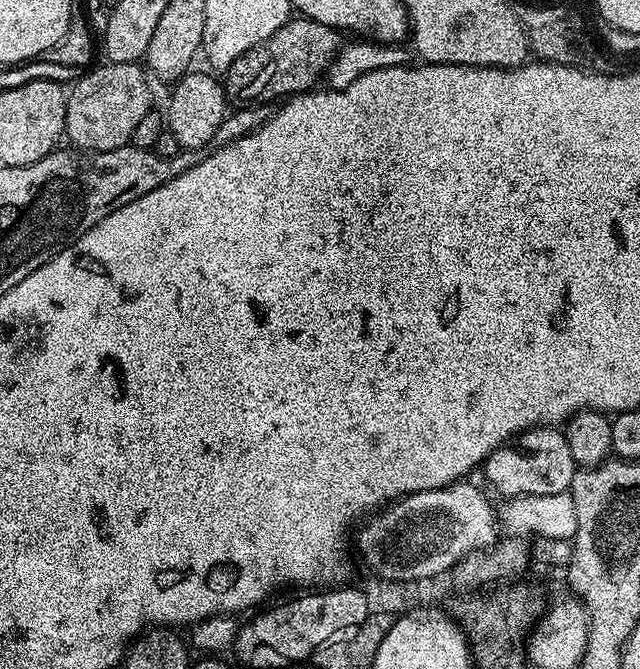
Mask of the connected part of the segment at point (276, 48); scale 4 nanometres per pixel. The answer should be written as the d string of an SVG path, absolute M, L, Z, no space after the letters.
M290 18L270 38L266 38L258 46L242 54L223 73L222 83L229 101L240 106L268 106L271 100L279 101L281 98L297 96L299 92L315 89L321 83L322 77L327 73L342 47L341 33L330 26L322 26L322 22L314 22L303 18Z

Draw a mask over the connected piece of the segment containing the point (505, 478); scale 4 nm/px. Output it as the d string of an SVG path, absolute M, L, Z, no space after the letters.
M556 426L528 428L494 449L482 462L482 473L489 486L504 498L562 494L571 489L577 470L570 442L566 442L563 431Z

